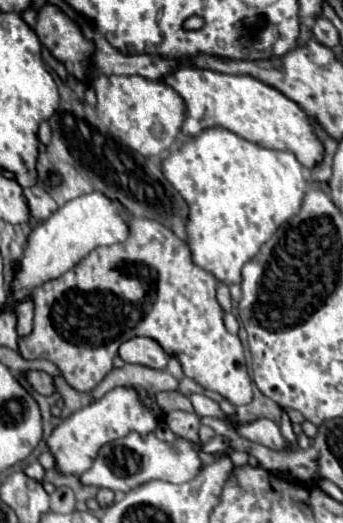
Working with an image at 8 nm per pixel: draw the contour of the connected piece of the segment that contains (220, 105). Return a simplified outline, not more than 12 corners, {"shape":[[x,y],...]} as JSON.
{"shape":[[181,64],[163,82],[181,132],[220,126],[305,168],[323,146],[305,112],[253,76]]}

